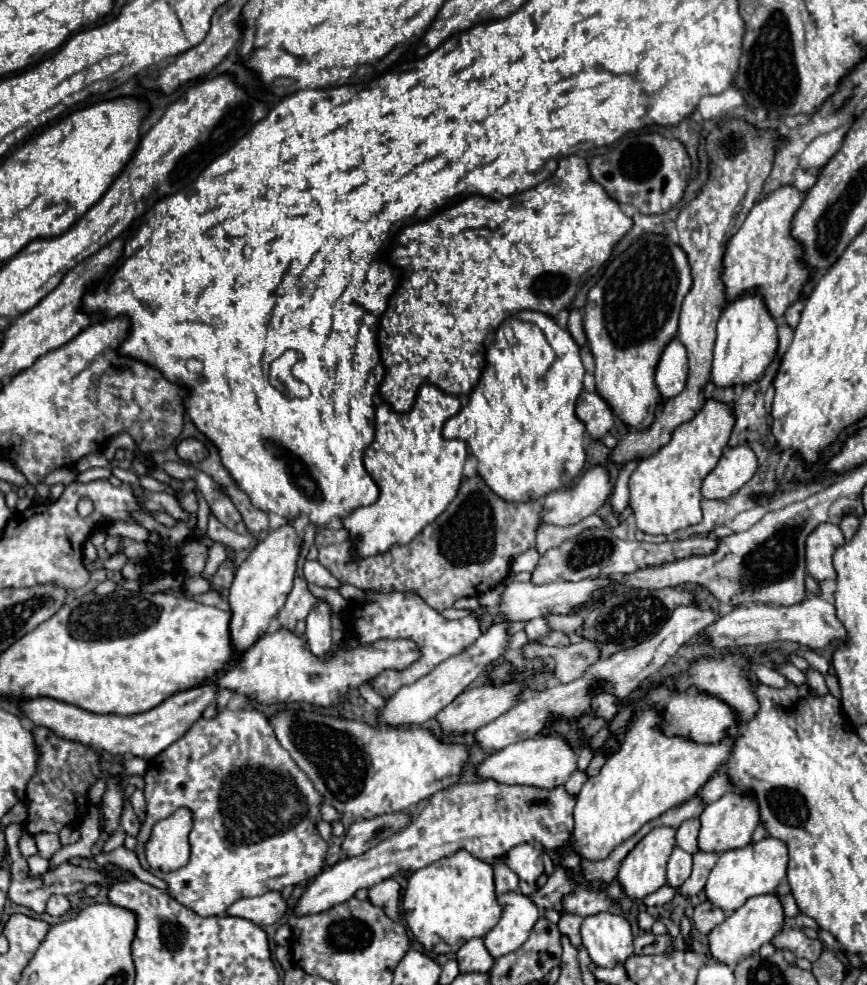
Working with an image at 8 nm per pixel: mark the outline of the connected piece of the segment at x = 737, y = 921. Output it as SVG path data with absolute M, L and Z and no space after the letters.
M764 894L764 896L754 896L748 898L744 906L740 906L732 916L728 916L720 926L714 926L714 930L708 936L708 948L710 956L722 964L734 966L742 958L750 956L752 952L758 952L762 944L770 942L776 932L784 928L784 912L782 904L776 894Z

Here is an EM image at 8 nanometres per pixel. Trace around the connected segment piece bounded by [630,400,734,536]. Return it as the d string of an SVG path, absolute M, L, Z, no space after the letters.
M708 400L704 408L686 424L678 426L672 440L654 456L638 462L630 476L630 508L636 518L636 528L644 534L674 534L682 528L702 522L702 480L716 468L730 432L734 414L728 404Z

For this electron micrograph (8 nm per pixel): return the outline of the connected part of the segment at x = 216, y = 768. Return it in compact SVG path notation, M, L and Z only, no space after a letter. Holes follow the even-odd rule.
M226 708L212 720L196 720L180 740L156 756L156 772L154 758L148 762L144 782L148 810L136 846L140 864L144 870L160 876L168 884L168 894L176 902L202 918L224 914L226 908L240 898L262 896L272 890L280 892L284 886L296 886L302 880L314 878L324 868L328 844L316 830L322 796L316 792L304 770L300 770L292 756L280 746L268 718L254 708L238 712ZM178 808L188 808L192 812L190 862L174 872L158 872L148 866L144 846L150 838L152 826L158 820L168 818Z

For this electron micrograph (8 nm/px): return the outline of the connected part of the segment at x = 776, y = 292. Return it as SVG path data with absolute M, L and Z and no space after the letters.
M784 186L754 204L740 230L726 244L722 260L726 304L736 302L756 290L772 318L780 318L786 308L800 298L802 286L808 280L808 268L802 262L802 244L790 236L790 224L802 200L804 194L800 190L794 186Z

